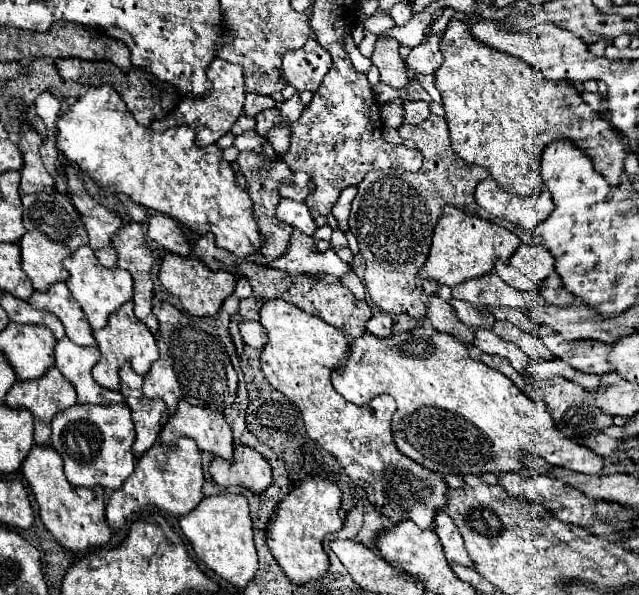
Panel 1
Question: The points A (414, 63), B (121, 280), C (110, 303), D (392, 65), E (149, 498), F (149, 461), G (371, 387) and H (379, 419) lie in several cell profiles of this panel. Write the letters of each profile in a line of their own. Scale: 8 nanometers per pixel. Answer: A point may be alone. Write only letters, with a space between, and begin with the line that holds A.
A
B C
D
E F
G
H

